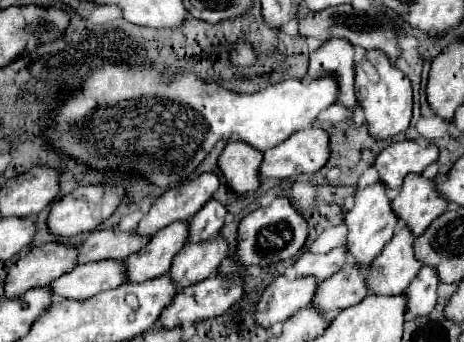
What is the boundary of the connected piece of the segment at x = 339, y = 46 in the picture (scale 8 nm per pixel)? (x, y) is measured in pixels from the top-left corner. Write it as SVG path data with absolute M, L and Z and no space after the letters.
M329 39L323 47L311 53L309 59L309 77L335 77L339 85L337 93L337 105L343 105L347 109L357 107L355 99L355 63L353 63L353 45L349 41L341 39Z

